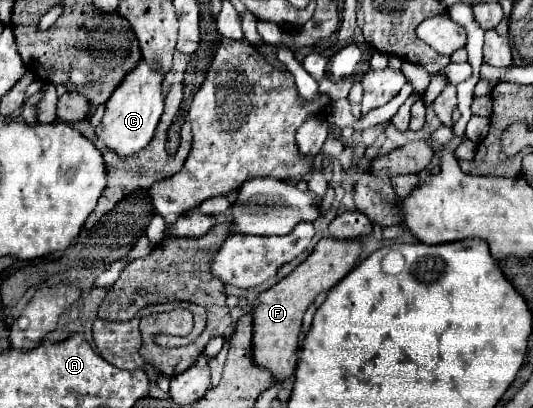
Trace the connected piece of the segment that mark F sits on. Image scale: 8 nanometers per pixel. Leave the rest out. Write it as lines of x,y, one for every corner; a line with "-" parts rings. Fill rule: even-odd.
320,239
306,261
302,261
290,275
286,275
274,287
260,293
254,301
254,361
260,367
266,367
276,381
286,381
296,369
304,311
316,299
318,293
332,289
354,267
358,255
360,241

